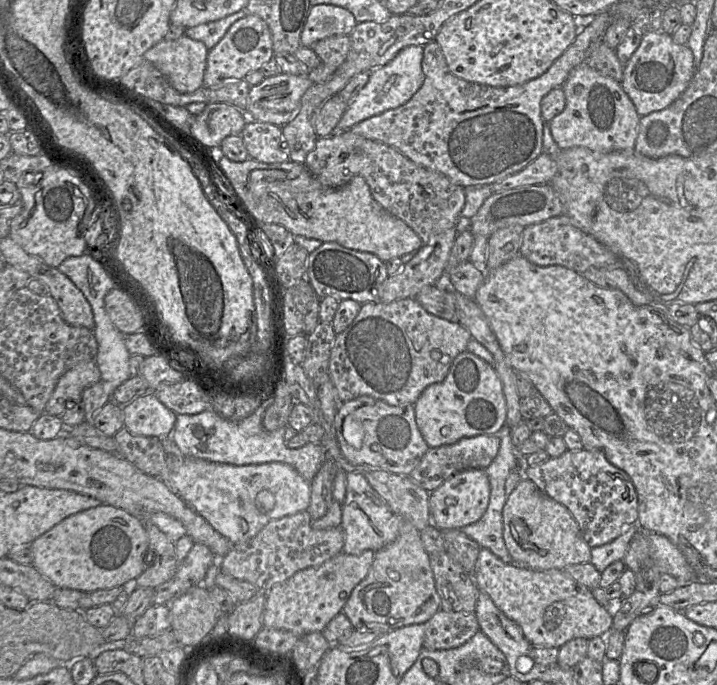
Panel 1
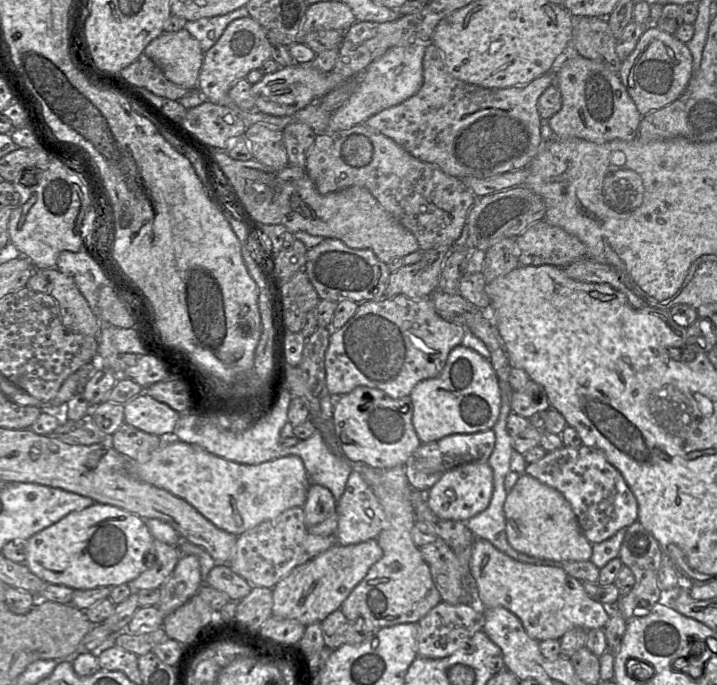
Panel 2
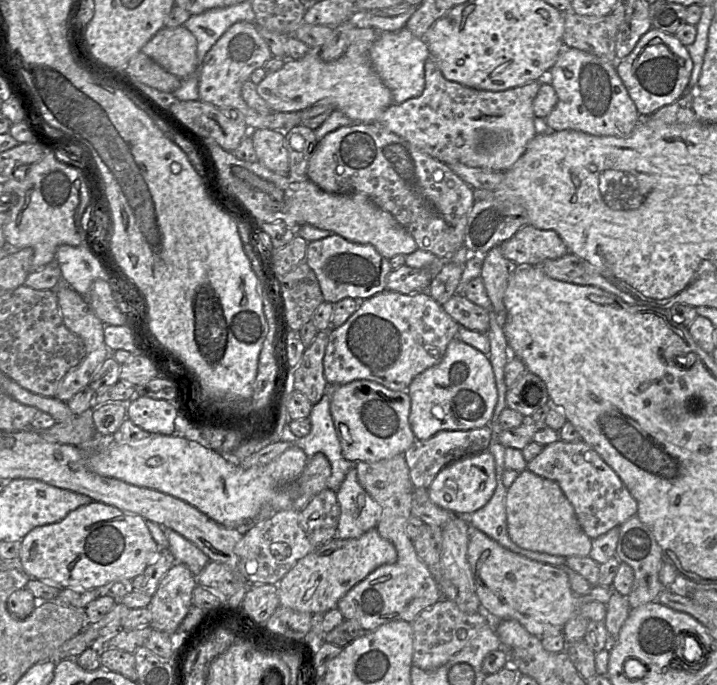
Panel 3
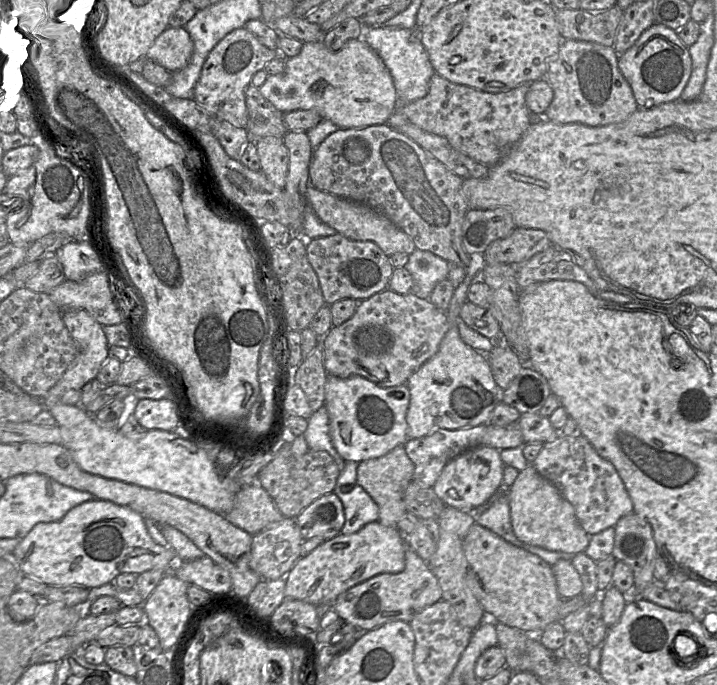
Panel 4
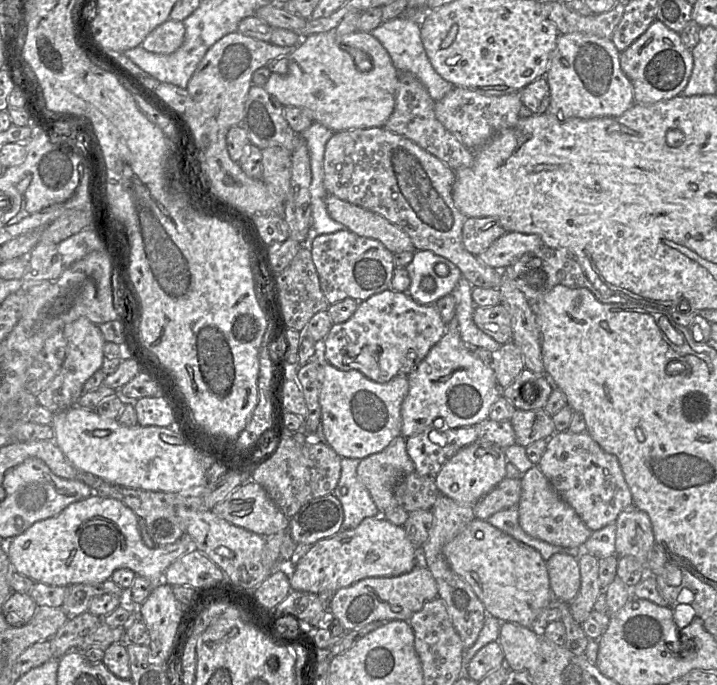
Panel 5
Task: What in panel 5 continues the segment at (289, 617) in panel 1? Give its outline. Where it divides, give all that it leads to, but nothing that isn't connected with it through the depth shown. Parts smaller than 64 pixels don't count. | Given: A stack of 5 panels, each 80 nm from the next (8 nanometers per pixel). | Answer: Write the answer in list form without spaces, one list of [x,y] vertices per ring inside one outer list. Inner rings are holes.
[[[383,516],[368,517],[354,529],[341,530],[313,544],[294,567],[289,569],[291,590],[318,594],[324,590],[337,591],[369,577],[394,577],[410,572],[420,560],[420,549],[407,538],[403,526],[397,526]]]

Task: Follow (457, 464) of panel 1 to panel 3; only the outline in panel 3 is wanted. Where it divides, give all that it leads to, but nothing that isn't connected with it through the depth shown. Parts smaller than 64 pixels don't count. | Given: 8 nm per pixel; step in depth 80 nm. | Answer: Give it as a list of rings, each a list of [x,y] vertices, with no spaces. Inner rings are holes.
[[[490,426],[465,431],[440,431],[427,440],[417,440],[404,452],[410,480],[415,488],[428,489],[438,473],[464,457],[486,451],[491,443]]]

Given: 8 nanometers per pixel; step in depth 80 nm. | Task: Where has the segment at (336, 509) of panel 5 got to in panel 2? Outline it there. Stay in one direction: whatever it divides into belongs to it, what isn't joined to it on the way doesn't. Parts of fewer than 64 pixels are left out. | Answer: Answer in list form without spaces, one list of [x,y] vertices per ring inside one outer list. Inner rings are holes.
[[[311,484],[303,505],[304,522],[307,527],[316,525],[336,512],[337,501],[331,491],[319,484]]]

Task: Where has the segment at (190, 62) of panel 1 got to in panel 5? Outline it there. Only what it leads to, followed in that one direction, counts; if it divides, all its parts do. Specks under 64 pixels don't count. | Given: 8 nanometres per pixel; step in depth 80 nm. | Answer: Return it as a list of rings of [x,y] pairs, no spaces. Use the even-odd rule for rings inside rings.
[[[168,19],[155,28],[141,46],[148,52],[169,55],[180,48],[184,42],[186,29],[182,21]]]

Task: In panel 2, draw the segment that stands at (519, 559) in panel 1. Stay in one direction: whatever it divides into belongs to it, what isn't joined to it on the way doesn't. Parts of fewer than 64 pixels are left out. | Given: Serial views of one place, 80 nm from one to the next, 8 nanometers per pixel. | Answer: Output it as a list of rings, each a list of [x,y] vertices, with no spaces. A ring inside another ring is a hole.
[[[522,473],[504,503],[506,537],[516,551],[531,557],[561,563],[587,561],[592,544],[583,534],[569,502],[556,489]]]

